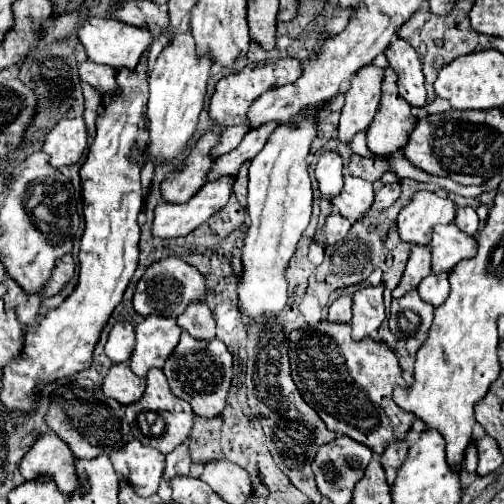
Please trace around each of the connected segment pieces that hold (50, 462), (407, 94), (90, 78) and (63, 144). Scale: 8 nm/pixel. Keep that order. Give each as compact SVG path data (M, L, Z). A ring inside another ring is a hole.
M53 433L41 435L33 447L23 455L19 463L21 475L31 481L39 475L49 475L55 479L57 487L69 495L71 487L75 487L75 457L71 449Z
M395 39L387 51L387 61L397 73L397 85L399 93L415 107L425 107L427 105L427 91L423 85L423 71L421 71L421 61L417 57L417 51L409 45L403 43L403 39Z
M85 61L79 65L79 75L85 83L89 83L95 89L101 89L101 93L105 93L105 89L117 91L115 89L115 69L101 65L101 63L93 63L93 61Z
M61 119L61 121L47 133L43 151L49 155L51 167L59 169L59 167L67 167L67 165L77 163L77 161L81 159L85 147L87 147L87 127L85 127L85 121L83 121L83 119Z

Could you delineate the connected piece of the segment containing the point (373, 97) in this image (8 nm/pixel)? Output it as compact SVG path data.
M367 65L353 75L351 87L345 93L345 105L337 127L341 143L349 143L359 131L367 131L371 125L379 105L381 79L383 69L375 65Z

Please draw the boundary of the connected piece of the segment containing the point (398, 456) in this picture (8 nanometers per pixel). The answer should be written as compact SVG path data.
M393 441L393 443L389 443L389 447L383 451L381 463L383 463L383 467L385 467L385 473L387 473L387 481L389 481L389 483L395 481L395 471L399 469L399 463L403 463L403 459L407 457L407 451L409 451L407 441Z

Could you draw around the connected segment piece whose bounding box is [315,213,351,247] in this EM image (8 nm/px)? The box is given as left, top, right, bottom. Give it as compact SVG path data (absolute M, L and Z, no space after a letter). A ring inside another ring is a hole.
M333 213L333 215L327 217L327 221L321 227L321 231L315 235L315 243L325 245L325 247L327 245L335 245L341 235L347 235L349 233L349 229L351 229L351 223L345 217Z

